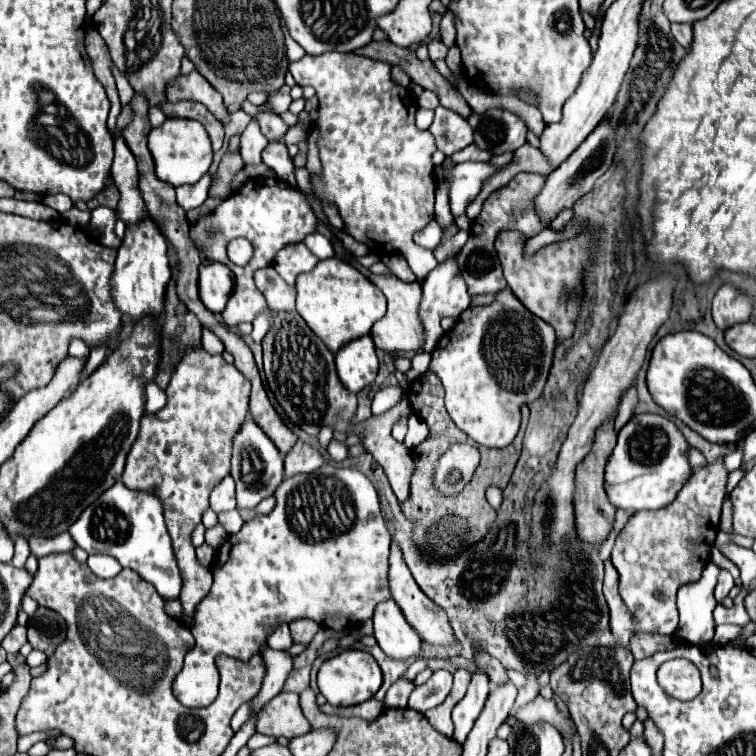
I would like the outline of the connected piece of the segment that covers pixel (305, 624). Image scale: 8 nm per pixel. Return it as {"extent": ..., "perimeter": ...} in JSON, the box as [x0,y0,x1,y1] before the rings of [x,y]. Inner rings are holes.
{"extent":[289,618,319,644],"perimeter":[[[301,618],[301,620],[293,620],[293,622],[289,622],[289,628],[291,628],[291,636],[293,636],[295,642],[309,644],[309,642],[313,640],[313,636],[317,634],[319,624],[317,624],[315,620]]]}

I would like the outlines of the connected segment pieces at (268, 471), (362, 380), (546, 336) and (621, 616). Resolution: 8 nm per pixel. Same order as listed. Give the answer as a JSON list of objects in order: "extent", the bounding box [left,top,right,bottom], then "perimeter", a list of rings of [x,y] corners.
[{"extent":[231,418,283,508],"perimeter":[[[247,418],[245,424],[233,436],[231,476],[235,480],[235,494],[239,508],[255,508],[263,498],[271,496],[279,486],[279,482],[283,480],[283,456],[269,440],[269,436],[251,418]]]},{"extent":[335,336,377,392],"perimeter":[[[361,336],[339,348],[335,354],[337,374],[349,392],[359,392],[369,386],[377,376],[377,354],[373,340],[369,336]]]},{"extent":[429,288,557,448],"perimeter":[[[505,288],[495,296],[491,304],[471,306],[461,312],[457,324],[453,326],[453,330],[449,330],[449,338],[445,332],[445,336],[439,340],[429,368],[443,382],[445,408],[451,420],[457,424],[457,428],[461,428],[477,444],[489,448],[505,448],[517,436],[521,422],[519,408],[523,404],[537,400],[543,392],[543,386],[553,364],[555,346],[557,338],[553,328],[535,314],[531,314],[527,308],[523,308],[517,296],[509,288]]]},{"extent":[603,560,635,648],"perimeter":[[[605,560],[605,584],[603,584],[603,594],[611,610],[611,630],[615,638],[616,646],[629,648],[629,642],[633,630],[635,630],[635,620],[631,618],[631,612],[623,604],[619,592],[619,574],[611,560]]]}]

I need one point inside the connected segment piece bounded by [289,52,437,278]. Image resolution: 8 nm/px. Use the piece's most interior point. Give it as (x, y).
(377, 169)

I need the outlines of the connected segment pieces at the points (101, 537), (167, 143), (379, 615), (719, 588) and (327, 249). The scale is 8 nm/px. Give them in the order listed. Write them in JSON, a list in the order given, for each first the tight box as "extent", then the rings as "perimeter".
[{"extent":[69,482,183,600],"perimeter":[[[115,482],[81,512],[81,516],[69,526],[69,534],[87,554],[109,554],[117,558],[123,568],[135,570],[143,580],[151,582],[165,600],[179,598],[183,578],[177,568],[159,498],[129,490],[123,482]]]},{"extent":[149,118,213,186],"perimeter":[[[167,118],[163,126],[153,128],[149,134],[149,150],[155,160],[157,176],[173,186],[199,182],[199,178],[209,170],[213,160],[213,150],[207,130],[199,122],[183,118]]]},{"extent":[373,598,421,660],"perimeter":[[[393,598],[383,600],[375,606],[373,628],[373,636],[387,656],[403,660],[421,654],[421,638],[405,620],[401,608]]]},{"extent":[715,568,733,602],"perimeter":[[[721,568],[719,578],[717,578],[717,586],[715,586],[715,598],[717,598],[717,602],[721,602],[729,594],[731,588],[733,588],[733,576],[727,570]]]},{"extent":[303,232,335,260],"perimeter":[[[313,232],[311,236],[307,236],[307,240],[303,240],[303,244],[305,244],[319,260],[331,258],[331,256],[335,254],[333,248],[331,248],[331,242],[329,242],[323,234],[319,234],[319,232]]]}]

